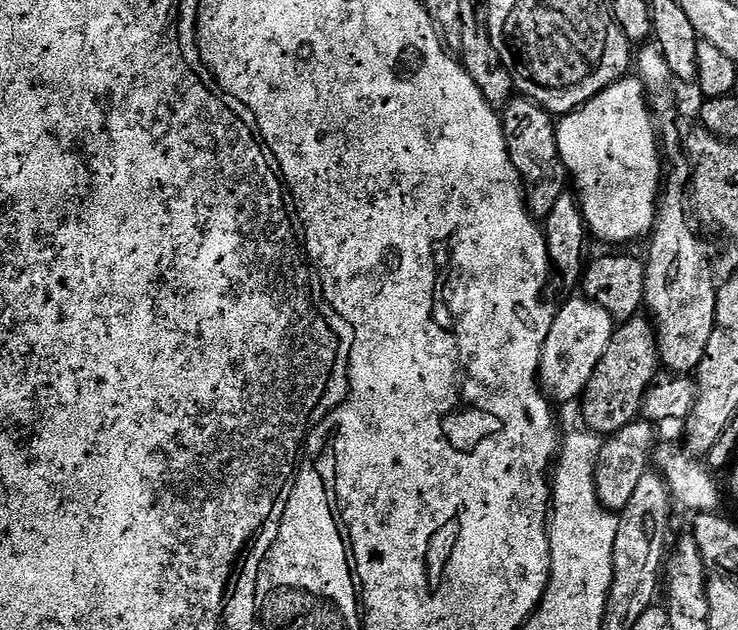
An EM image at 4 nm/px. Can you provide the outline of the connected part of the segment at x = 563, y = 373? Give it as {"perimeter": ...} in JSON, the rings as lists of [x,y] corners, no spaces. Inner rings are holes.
{"perimeter":[[[568,300],[564,309],[553,315],[550,334],[546,334],[540,359],[540,386],[549,401],[562,405],[583,397],[584,387],[590,382],[594,366],[598,366],[602,354],[606,354],[613,331],[612,316],[593,300]]]}

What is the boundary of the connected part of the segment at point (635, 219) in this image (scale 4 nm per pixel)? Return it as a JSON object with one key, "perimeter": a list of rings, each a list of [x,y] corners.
{"perimeter":[[[621,78],[587,100],[581,108],[561,115],[556,125],[556,137],[558,154],[574,181],[574,192],[589,233],[608,244],[628,244],[643,236],[645,239],[656,225],[658,193],[662,188],[662,144],[658,139],[657,121],[646,99],[644,81],[639,78]]]}

